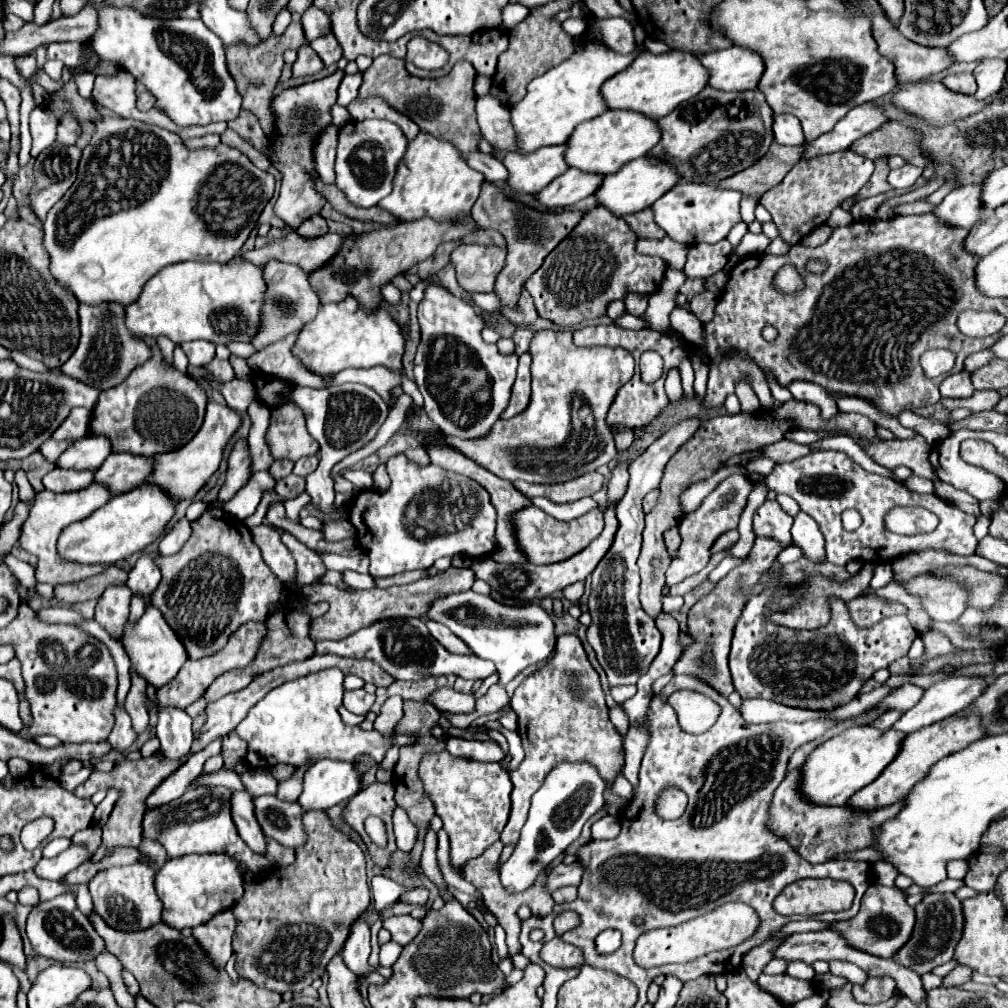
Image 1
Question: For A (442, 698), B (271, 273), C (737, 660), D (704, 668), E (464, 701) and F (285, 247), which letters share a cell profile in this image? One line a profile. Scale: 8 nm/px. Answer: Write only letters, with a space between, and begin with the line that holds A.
A E
B
C
D
F

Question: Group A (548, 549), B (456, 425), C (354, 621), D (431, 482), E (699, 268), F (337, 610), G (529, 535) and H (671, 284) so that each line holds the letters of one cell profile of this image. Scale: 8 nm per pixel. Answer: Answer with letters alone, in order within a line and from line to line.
A G
B
C F
D
E
H

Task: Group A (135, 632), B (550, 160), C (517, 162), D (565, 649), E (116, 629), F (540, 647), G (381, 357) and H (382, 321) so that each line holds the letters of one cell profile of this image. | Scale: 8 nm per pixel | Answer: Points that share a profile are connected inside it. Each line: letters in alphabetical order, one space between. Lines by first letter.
A
B C
D
E
F
G H

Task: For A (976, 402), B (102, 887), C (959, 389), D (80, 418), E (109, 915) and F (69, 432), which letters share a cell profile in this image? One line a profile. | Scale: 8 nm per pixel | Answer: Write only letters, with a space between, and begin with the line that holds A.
A
B E
C
D F

